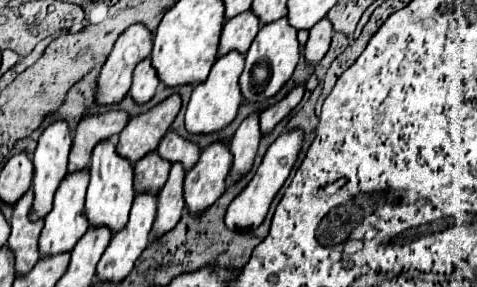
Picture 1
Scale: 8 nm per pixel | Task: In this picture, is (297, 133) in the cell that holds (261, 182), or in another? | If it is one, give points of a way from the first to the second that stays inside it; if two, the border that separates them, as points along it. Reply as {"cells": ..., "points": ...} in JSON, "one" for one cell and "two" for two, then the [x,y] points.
{"cells":"one","points":[[271,159]]}

